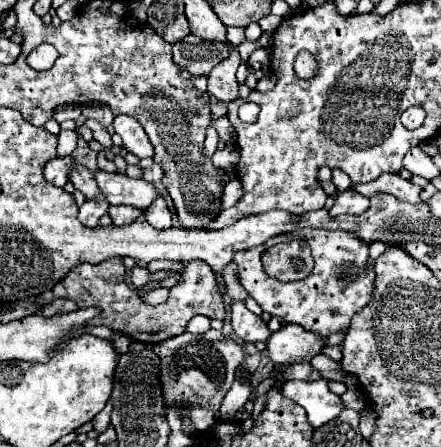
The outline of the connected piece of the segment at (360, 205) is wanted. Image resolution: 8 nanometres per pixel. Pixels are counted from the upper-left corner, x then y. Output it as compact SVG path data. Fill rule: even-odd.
M347 189L347 191L339 191L339 193L335 195L335 205L331 207L329 213L331 213L333 217L345 215L345 213L349 213L349 215L359 215L359 213L367 211L367 207L369 207L369 199L367 199L367 197L363 197L361 193L353 191L353 189Z

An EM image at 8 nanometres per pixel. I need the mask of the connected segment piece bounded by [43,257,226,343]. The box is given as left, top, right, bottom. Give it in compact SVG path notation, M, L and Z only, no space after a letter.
M120 257L105 259L99 265L87 265L87 263L77 265L49 293L43 293L43 307L49 305L57 297L75 301L79 309L99 307L103 311L103 315L99 315L99 319L93 319L91 323L87 323L87 327L105 325L113 331L119 331L119 333L131 337L133 341L143 341L143 343L161 343L161 341L167 341L167 339L183 333L189 319L195 315L205 315L209 319L225 319L223 295L215 281L215 273L203 261L183 263L183 269L179 271L181 281L177 281L177 285L171 287L167 301L161 305L149 305L143 301L143 297L139 297L135 291L131 291L129 285L125 283L125 271L123 270L124 264Z

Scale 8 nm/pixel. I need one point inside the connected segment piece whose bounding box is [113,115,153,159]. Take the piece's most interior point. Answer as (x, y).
(134, 138)

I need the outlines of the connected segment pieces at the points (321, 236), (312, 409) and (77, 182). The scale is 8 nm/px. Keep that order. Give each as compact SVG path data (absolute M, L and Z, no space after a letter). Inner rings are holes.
M303 229L272 237L264 245L239 251L233 261L239 265L239 281L247 289L247 293L259 303L263 311L273 317L281 317L285 323L297 323L307 331L319 333L323 337L337 333L349 327L355 313L359 313L371 299L375 267L369 257L369 247L359 241L355 235L347 231L323 231L323 229ZM303 239L311 247L311 255L315 259L315 267L311 275L303 281L281 283L269 277L261 267L261 253L273 245Z
M327 379L317 381L287 381L283 387L283 395L293 403L301 405L307 411L309 423L317 429L331 419L335 419L343 411L341 397L327 389Z
M75 163L75 167L71 167L71 177L69 177L69 181L71 181L73 187L75 187L77 191L81 191L87 199L89 199L89 197L95 197L95 195L99 193L99 187L97 187L97 183L95 183L95 179L93 179L93 173L91 173L87 167L79 165L79 163Z

